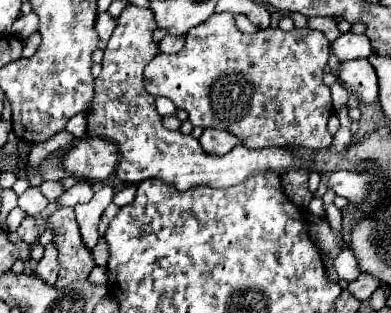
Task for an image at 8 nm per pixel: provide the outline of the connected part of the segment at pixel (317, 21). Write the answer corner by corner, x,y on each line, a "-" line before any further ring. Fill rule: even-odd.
327,16
325,18
309,18
307,20
307,28
323,32
329,40
335,40
341,34
339,28
337,28
337,22
333,18
327,18

